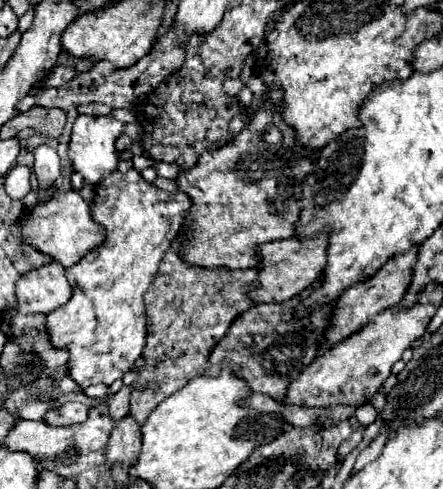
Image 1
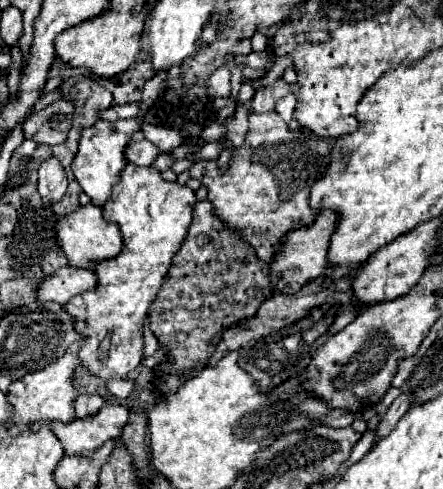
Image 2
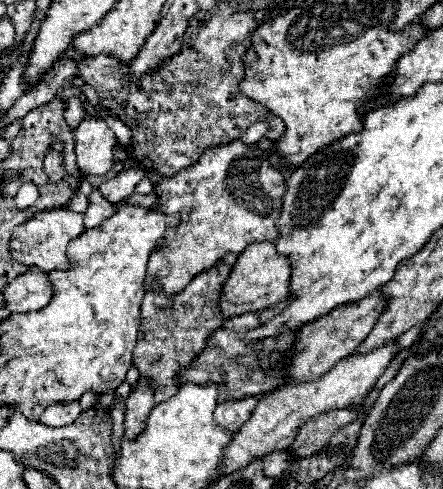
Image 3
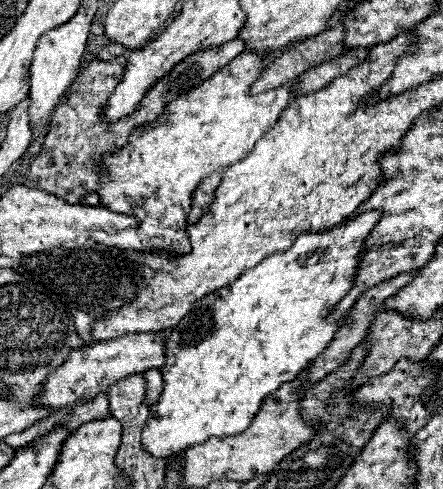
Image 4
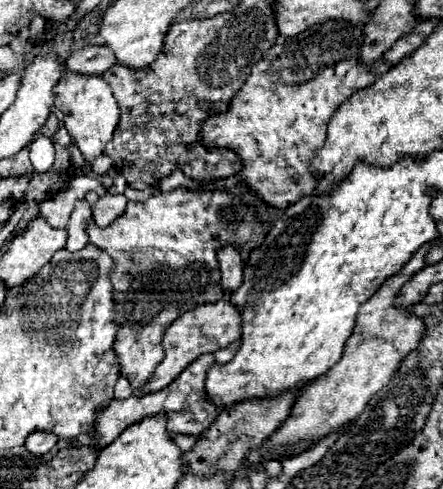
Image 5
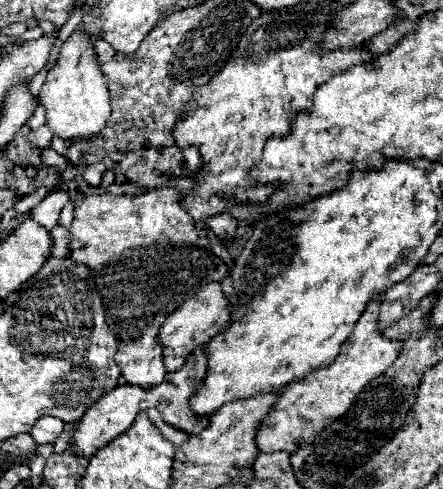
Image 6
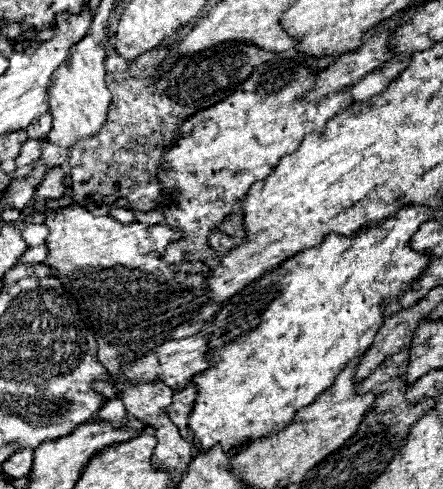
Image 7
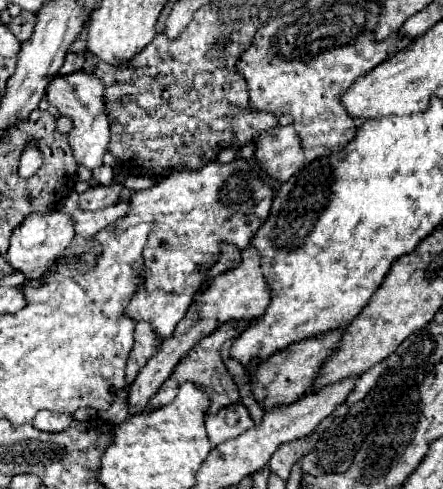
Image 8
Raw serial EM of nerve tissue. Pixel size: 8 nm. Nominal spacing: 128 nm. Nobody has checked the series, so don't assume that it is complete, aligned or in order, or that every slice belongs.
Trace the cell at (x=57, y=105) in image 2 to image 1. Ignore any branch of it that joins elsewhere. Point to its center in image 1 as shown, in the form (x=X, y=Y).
(x=49, y=122)

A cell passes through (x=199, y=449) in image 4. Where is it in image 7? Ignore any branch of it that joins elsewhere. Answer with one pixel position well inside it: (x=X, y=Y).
(x=277, y=460)

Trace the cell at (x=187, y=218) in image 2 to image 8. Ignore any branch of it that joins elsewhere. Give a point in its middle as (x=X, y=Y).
(x=68, y=351)

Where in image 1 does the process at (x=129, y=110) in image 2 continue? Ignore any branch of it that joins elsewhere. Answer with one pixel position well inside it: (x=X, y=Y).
(x=89, y=109)

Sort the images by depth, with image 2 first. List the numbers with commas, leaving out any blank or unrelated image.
2, 1, 3, 8, 5, 6, 7, 4

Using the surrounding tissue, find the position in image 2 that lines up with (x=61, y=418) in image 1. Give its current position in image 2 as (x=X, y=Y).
(x=63, y=413)

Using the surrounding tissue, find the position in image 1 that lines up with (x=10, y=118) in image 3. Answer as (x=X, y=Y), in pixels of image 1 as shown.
(x=6, y=107)

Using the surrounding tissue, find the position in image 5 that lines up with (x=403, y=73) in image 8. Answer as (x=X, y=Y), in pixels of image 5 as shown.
(x=399, y=92)

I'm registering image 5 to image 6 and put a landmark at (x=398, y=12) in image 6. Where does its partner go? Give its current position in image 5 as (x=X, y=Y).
(x=400, y=28)

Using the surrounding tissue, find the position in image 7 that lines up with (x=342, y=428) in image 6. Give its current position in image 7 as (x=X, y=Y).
(x=343, y=451)

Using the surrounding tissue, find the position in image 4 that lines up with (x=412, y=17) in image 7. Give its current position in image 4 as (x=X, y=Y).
(x=380, y=4)

